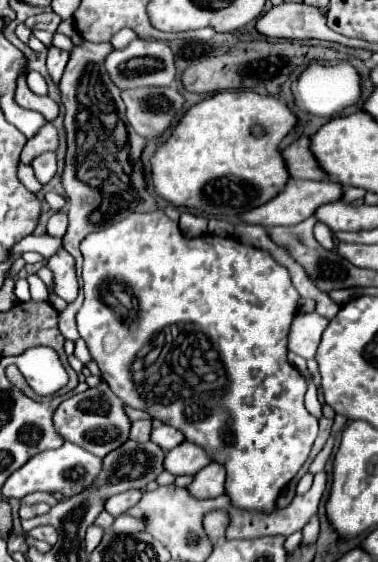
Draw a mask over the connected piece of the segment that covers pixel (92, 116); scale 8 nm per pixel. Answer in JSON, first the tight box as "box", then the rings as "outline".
{"box":[59,42,157,342],"outline":[[[83,42],[81,46],[75,46],[69,58],[69,64],[65,68],[65,74],[59,82],[61,104],[65,106],[65,130],[67,130],[67,158],[65,158],[65,172],[63,172],[63,188],[67,192],[67,202],[69,202],[69,226],[67,226],[67,234],[63,236],[63,248],[75,258],[76,275],[80,279],[79,295],[75,302],[71,302],[63,312],[59,312],[59,330],[67,340],[73,340],[73,342],[79,338],[79,332],[75,328],[75,314],[84,300],[81,278],[83,263],[80,251],[81,241],[87,234],[127,218],[129,214],[133,214],[133,210],[149,212],[157,208],[157,198],[153,190],[149,190],[147,186],[145,166],[141,160],[141,154],[145,150],[145,138],[141,138],[127,122],[125,104],[119,96],[119,88],[111,82],[109,72],[105,70],[105,58],[111,50],[113,46],[109,42],[103,42],[103,44]]]}

